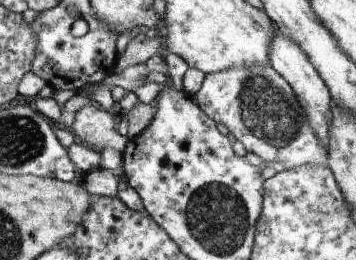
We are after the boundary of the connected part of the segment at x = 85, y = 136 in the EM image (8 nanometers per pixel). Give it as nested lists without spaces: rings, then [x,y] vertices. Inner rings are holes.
[[[96,103],[85,105],[77,111],[71,132],[76,140],[95,150],[111,147],[122,155],[131,139],[121,136],[115,129],[115,119]]]

